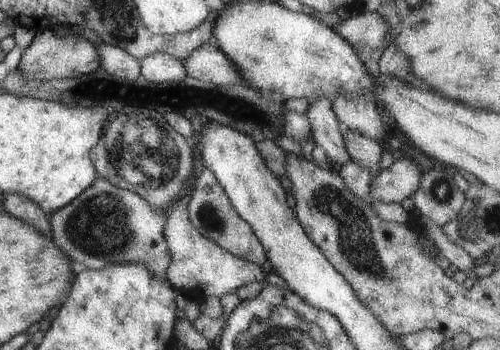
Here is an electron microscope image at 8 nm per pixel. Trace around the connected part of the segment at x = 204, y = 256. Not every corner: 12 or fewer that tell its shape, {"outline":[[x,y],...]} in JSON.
{"outline":[[114,110],[90,152],[98,176],[169,210],[166,271],[200,302],[261,265],[199,234],[190,140],[157,110]]}

